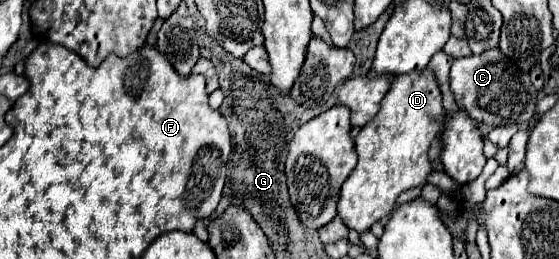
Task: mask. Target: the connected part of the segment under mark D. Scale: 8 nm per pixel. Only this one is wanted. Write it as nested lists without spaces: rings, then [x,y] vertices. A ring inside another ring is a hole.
[[[429,67],[391,79],[379,113],[355,137],[359,163],[341,187],[337,215],[349,229],[357,233],[371,229],[373,223],[391,215],[401,191],[425,185],[425,177],[431,173],[429,147],[443,131],[443,125],[445,111],[441,105],[441,91]]]

